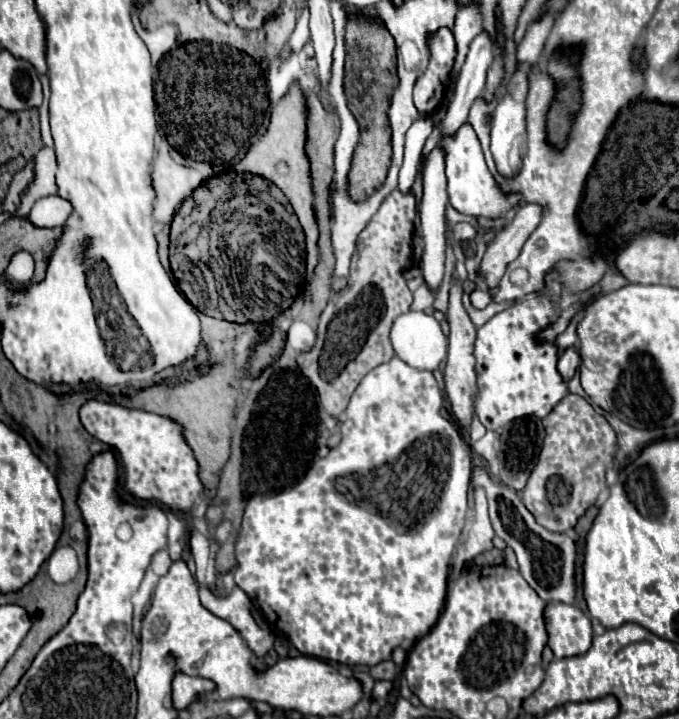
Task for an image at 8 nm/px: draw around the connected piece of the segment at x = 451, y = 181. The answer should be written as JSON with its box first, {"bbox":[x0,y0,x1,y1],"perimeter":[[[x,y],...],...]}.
{"bbox":[438,122,518,218],"perimeter":[[[464,122],[454,136],[440,138],[438,148],[444,152],[444,164],[446,164],[446,194],[448,204],[456,208],[460,214],[466,216],[486,216],[486,218],[498,218],[508,214],[518,204],[518,194],[504,196],[492,178],[488,166],[484,164],[484,154],[480,148],[480,140],[472,128],[470,122]]]}

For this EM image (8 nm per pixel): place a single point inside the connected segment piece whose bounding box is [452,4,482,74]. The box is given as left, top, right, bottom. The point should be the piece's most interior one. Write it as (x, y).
(468, 23)

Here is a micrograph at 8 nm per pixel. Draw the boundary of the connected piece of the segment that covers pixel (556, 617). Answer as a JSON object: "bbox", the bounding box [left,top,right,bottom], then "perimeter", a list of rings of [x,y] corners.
{"bbox":[544,602,592,658],"perimeter":[[[548,602],[544,608],[548,646],[556,658],[584,654],[592,646],[592,622],[576,606]]]}

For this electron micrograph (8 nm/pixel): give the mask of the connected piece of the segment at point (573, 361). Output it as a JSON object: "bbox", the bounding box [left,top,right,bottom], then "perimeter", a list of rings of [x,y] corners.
{"bbox":[558,348,580,382],"perimeter":[[[568,348],[568,350],[560,356],[560,360],[558,360],[558,374],[562,376],[564,382],[568,382],[568,380],[574,376],[574,372],[578,370],[578,366],[580,366],[578,350],[576,350],[576,348]]]}

